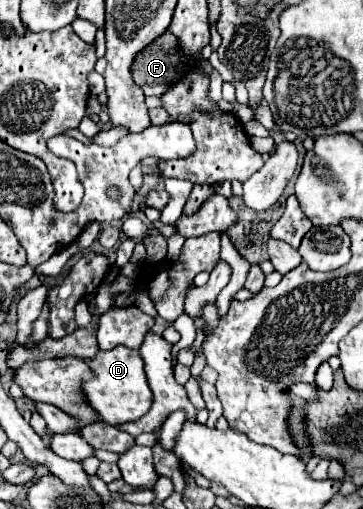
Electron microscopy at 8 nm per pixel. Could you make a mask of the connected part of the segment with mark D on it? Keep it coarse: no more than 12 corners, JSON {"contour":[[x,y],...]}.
{"contour":[[139,350],[83,358],[83,394],[101,422],[119,426],[149,412]]}

